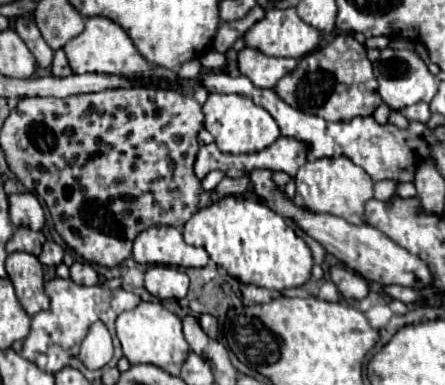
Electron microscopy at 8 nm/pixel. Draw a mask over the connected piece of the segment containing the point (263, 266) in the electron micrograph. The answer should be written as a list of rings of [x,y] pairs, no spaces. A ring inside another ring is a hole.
[[[226,196],[218,204],[198,210],[184,226],[184,240],[192,246],[202,246],[210,260],[242,284],[254,284],[276,292],[306,284],[314,264],[306,242],[296,236],[294,228],[280,214],[258,200],[240,196]]]

